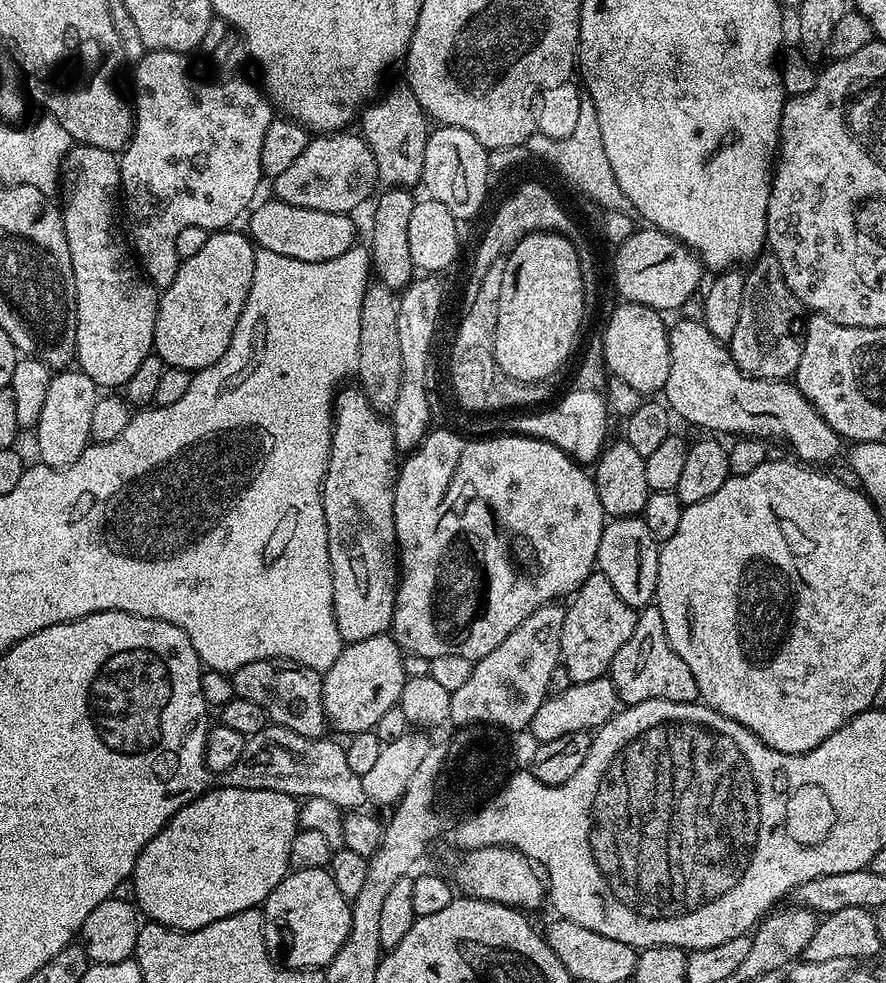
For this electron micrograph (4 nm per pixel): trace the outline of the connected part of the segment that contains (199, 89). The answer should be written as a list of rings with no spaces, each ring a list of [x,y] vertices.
[[[148,50],[137,60],[140,61],[136,64],[134,129],[128,147],[118,156],[120,192],[122,204],[124,200],[128,207],[128,220],[132,223],[130,244],[135,259],[153,288],[163,290],[174,282],[178,267],[174,255],[178,230],[186,230],[186,226],[227,229],[235,225],[232,223],[240,215],[243,217],[257,199],[256,191],[264,176],[262,142],[266,142],[266,130],[270,130],[274,109],[267,95],[248,80],[224,80],[221,84],[211,84],[208,80],[191,76],[188,73],[189,57],[185,53]]]

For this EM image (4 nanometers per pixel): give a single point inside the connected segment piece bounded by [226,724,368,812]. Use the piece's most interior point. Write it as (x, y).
(276, 758)

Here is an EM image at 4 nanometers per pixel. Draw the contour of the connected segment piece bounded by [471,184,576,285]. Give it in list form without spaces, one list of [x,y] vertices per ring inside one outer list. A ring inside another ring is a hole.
[[[524,184],[517,192],[512,192],[496,208],[496,213],[492,216],[492,221],[488,224],[488,229],[484,232],[484,237],[480,240],[480,245],[476,248],[476,261],[472,264],[473,285],[482,282],[486,278],[486,270],[494,266],[508,253],[522,238],[526,238],[535,232],[558,232],[562,236],[575,237],[576,228],[572,225],[572,220],[568,217],[568,212],[556,201],[556,196],[548,188],[543,188],[540,184]]]

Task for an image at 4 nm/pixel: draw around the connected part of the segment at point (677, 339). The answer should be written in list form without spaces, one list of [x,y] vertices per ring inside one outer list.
[[[703,319],[680,320],[671,325],[668,328],[668,345],[670,378],[666,378],[662,396],[673,417],[681,416],[696,428],[709,428],[712,434],[736,432],[732,434],[765,442],[771,441],[773,436],[796,451],[797,461],[812,466],[824,466],[820,464],[839,454],[842,438],[796,389],[795,383],[745,376],[734,362],[725,341],[716,340],[714,334],[706,330]]]

